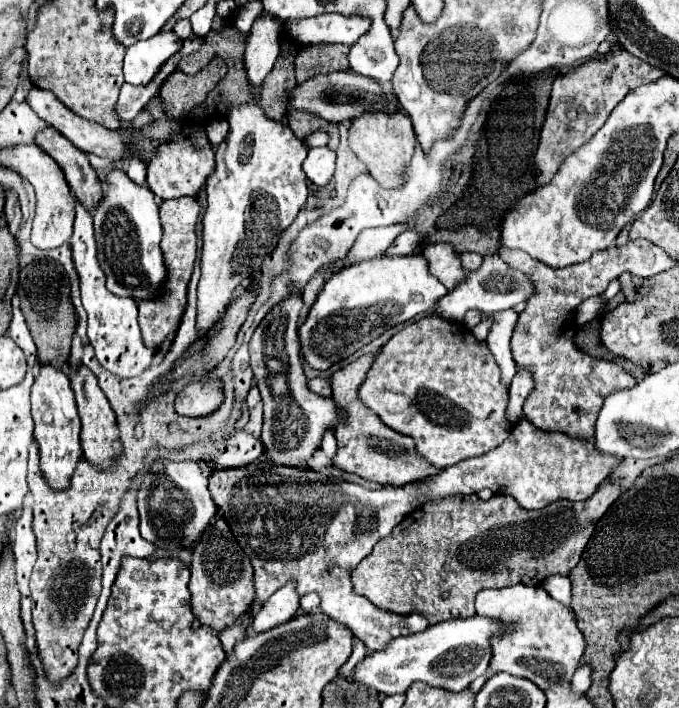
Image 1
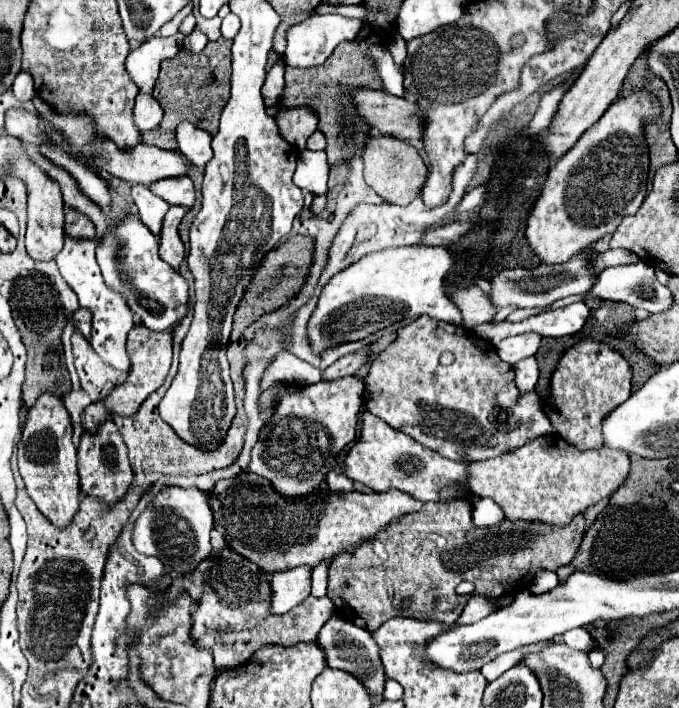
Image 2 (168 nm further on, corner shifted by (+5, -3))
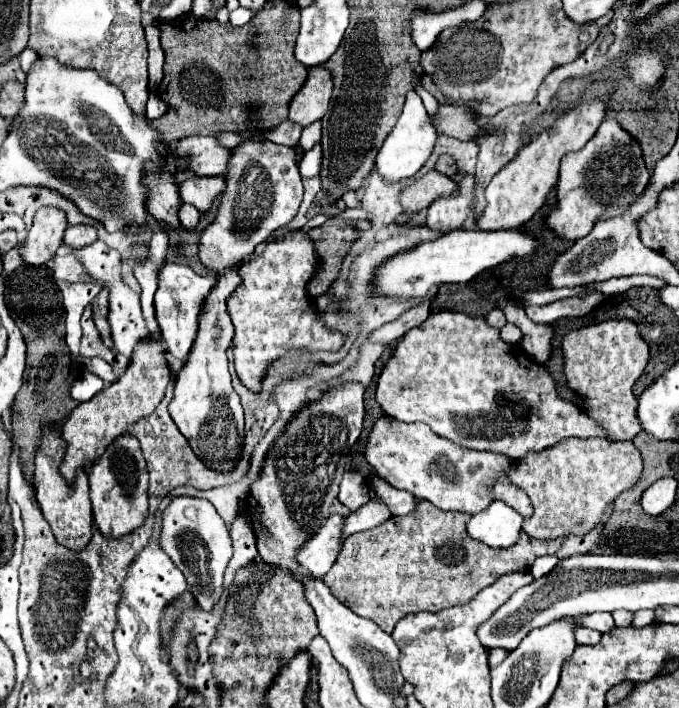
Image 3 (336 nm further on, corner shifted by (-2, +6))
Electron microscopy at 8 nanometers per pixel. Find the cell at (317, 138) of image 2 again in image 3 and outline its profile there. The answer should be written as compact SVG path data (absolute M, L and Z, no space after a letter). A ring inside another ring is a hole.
M313 122L307 128L303 128L301 140L299 140L299 144L303 146L303 150L311 150L319 142L321 142L321 122Z

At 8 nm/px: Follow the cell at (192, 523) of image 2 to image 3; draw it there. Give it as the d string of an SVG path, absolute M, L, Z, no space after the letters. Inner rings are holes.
M173 498L169 508L163 512L161 548L183 572L197 606L211 612L223 594L223 574L233 556L229 530L221 516L215 512L213 504L201 498Z

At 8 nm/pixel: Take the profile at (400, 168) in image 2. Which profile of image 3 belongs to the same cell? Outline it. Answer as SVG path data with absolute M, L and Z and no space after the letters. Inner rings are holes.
M431 170L421 180L411 182L411 186L401 192L401 204L407 214L415 214L419 210L427 210L433 200L453 194L457 194L455 180L437 174L437 170Z

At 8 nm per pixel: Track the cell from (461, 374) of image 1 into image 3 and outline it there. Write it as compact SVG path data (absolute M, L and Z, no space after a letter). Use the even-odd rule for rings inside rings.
M445 310L445 312L431 314L421 326L409 330L409 332L401 338L401 342L397 344L393 358L385 364L383 374L379 376L379 382L377 382L377 394L375 394L375 396L377 396L377 402L383 406L383 410L385 410L387 416L393 416L393 418L397 418L397 420L401 420L401 422L425 422L425 424L431 426L431 430L433 430L435 434L439 434L439 436L443 436L443 438L447 438L447 440L451 440L451 442L455 442L455 444L459 444L459 446L473 448L473 450L489 450L489 452L505 454L505 456L509 456L511 460L521 460L521 458L525 458L525 454L529 454L529 452L541 452L541 450L553 446L555 442L563 442L565 438L571 438L571 436L575 436L575 438L593 438L593 436L599 436L599 438L603 436L603 438L607 438L605 428L601 428L593 418L587 418L587 414L585 414L581 408L577 408L575 404L565 402L565 400L559 398L555 380L553 380L553 376L549 374L549 370L547 370L543 364L533 362L519 346L505 344L505 342L499 338L499 330L493 328L493 326L489 326L489 324L485 322L485 318L471 318L471 316L459 314L459 312L447 312L447 310Z

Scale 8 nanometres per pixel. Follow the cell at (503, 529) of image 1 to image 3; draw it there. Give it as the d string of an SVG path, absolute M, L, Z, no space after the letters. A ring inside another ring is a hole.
M419 502L417 510L407 516L391 516L381 526L375 526L365 532L351 534L349 540L343 542L343 550L333 564L333 568L321 578L347 608L355 614L373 620L387 634L393 632L395 624L407 614L415 612L439 612L443 608L467 604L475 598L483 588L497 582L501 576L509 572L527 572L535 558L545 554L555 554L565 538L557 540L537 540L521 532L519 542L507 550L495 550L481 542L469 538L465 524L471 516L463 512L445 512L437 510L437 506L429 502Z

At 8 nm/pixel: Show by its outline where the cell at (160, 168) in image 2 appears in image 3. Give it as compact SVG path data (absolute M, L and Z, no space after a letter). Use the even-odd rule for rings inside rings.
M189 136L183 138L173 152L189 156L191 172L195 176L225 176L231 148L219 146L213 136Z

